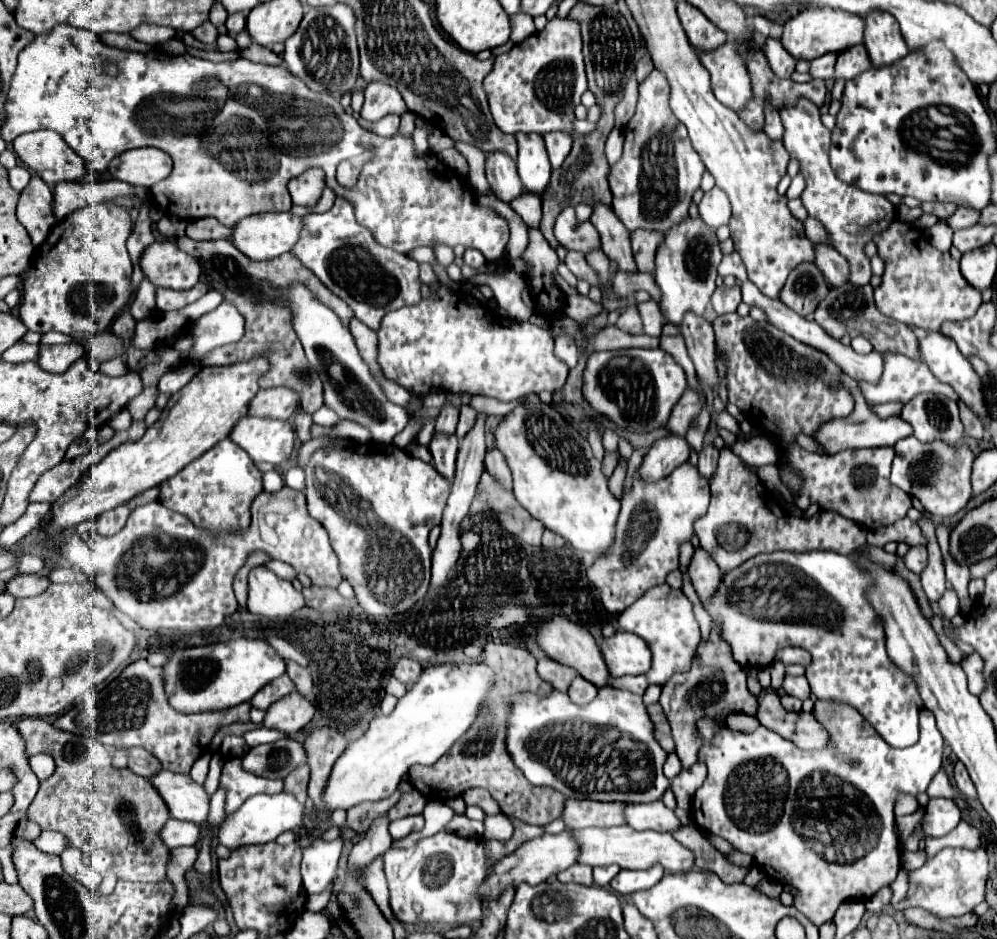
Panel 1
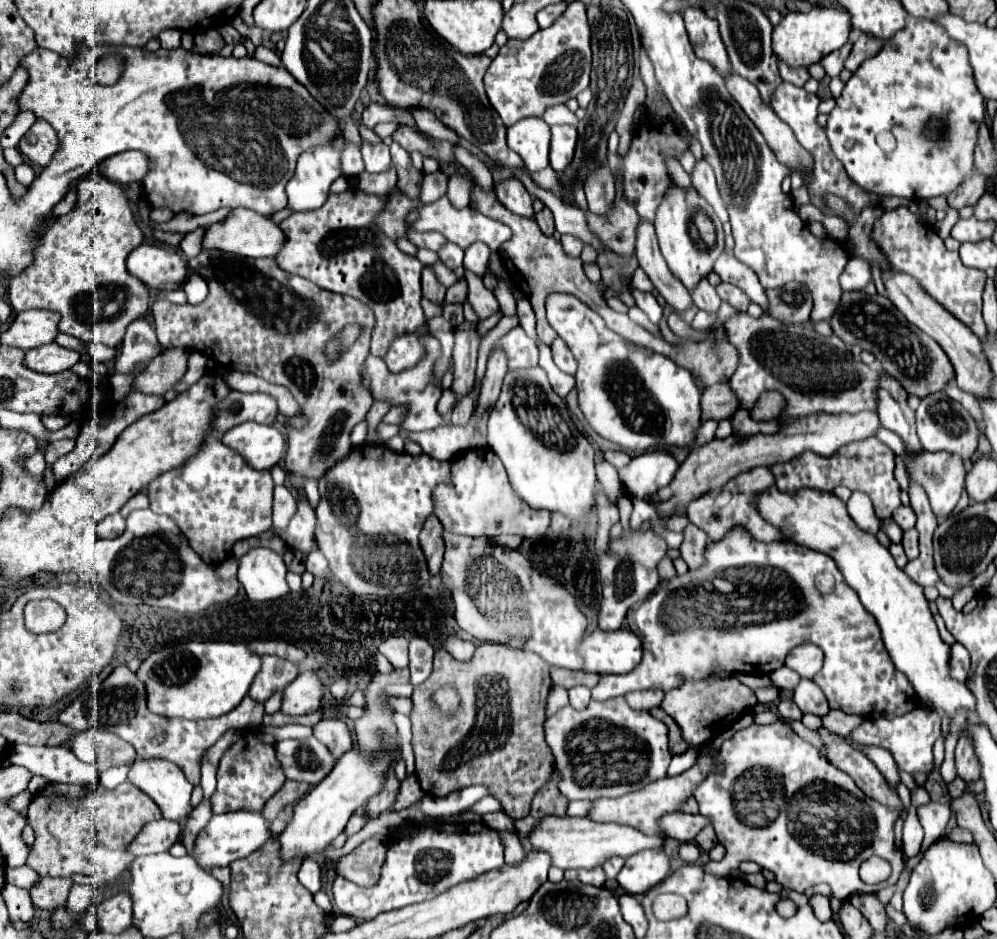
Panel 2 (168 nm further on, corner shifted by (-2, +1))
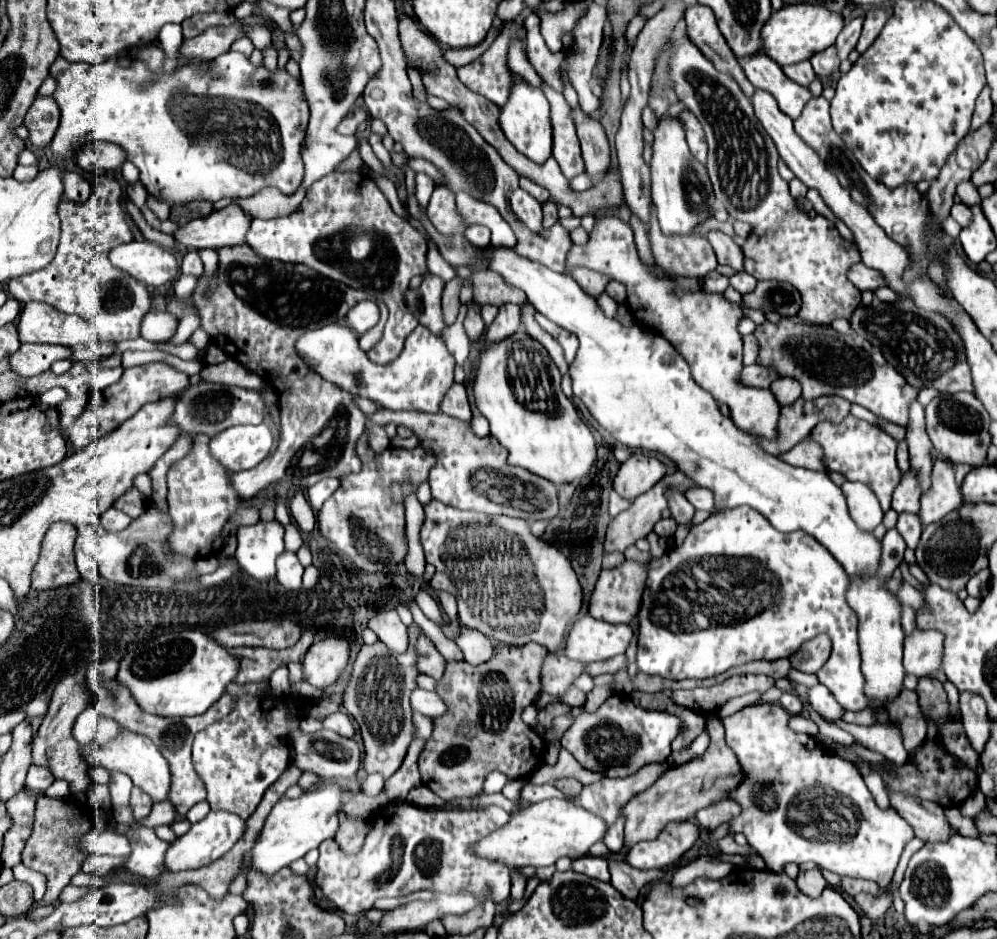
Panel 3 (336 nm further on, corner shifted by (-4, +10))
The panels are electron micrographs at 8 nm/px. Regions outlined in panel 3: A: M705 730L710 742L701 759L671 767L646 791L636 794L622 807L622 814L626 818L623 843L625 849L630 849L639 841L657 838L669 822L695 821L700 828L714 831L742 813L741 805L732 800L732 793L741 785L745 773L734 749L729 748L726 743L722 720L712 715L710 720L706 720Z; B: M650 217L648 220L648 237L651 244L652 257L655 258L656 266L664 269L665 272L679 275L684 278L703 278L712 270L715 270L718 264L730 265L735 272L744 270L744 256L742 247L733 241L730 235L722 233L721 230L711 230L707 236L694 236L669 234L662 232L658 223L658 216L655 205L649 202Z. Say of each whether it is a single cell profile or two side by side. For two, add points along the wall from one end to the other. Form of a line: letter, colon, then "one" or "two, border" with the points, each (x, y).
A: two, border (731, 800), (721, 800), (718, 803), (704, 806), (695, 814), (695, 820)
B: two, border (706, 236), (713, 250), (718, 263)

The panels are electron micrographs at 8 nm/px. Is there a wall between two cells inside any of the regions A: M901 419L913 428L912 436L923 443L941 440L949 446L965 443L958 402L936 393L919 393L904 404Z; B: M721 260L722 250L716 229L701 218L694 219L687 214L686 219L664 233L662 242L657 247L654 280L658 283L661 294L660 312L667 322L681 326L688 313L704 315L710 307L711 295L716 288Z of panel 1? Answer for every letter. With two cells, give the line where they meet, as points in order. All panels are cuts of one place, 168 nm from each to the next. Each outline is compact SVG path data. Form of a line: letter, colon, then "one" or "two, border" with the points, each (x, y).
A: one
B: one

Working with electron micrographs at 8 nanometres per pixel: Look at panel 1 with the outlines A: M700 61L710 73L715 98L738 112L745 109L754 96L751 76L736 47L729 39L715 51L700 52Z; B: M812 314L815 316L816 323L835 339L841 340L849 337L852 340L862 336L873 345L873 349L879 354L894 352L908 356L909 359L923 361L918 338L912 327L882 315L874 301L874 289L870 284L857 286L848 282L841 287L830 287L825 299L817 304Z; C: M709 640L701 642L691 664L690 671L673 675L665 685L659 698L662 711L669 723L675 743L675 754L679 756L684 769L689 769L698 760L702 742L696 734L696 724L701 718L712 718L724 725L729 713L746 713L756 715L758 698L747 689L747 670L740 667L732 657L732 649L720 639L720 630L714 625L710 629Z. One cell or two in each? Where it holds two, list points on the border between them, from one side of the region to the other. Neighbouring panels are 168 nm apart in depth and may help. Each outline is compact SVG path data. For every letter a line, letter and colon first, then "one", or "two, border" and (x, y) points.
A: one
B: one
C: one

